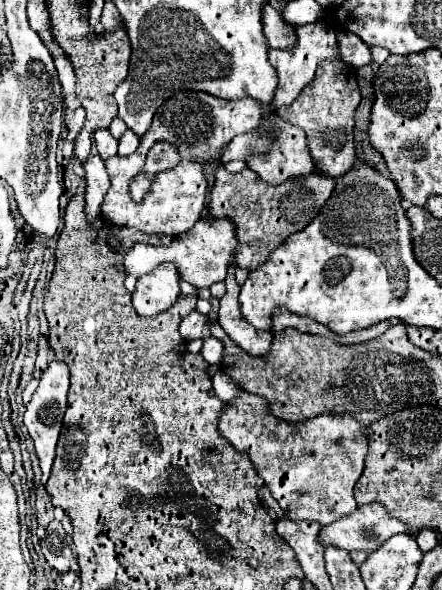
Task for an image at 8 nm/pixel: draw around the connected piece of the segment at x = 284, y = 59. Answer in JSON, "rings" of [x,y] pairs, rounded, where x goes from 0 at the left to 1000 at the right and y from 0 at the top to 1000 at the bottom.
{"rings":[[[710,36],[710,39],[683,42],[670,49],[670,59],[674,59],[674,73],[658,85],[611,83],[609,86],[609,103],[629,125],[629,151],[624,151],[624,164],[615,171],[620,181],[656,178],[679,161],[683,147],[710,134],[715,114],[729,103],[769,100],[769,80],[760,69],[760,53],[751,46],[742,46],[738,39]]]}

